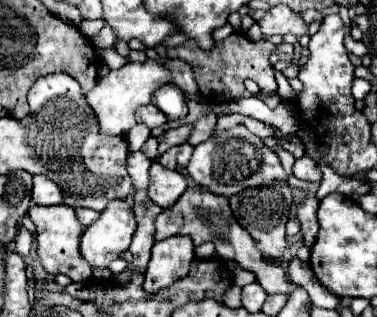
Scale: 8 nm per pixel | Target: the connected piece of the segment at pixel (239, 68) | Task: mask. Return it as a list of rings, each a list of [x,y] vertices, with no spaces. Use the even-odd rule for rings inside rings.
[[[233,33],[227,39],[219,41],[211,51],[203,51],[197,47],[193,39],[183,41],[179,47],[169,47],[167,55],[173,59],[181,59],[193,67],[193,77],[199,85],[199,93],[207,103],[231,101],[235,97],[245,95],[245,79],[253,79],[263,89],[263,101],[273,109],[279,103],[275,95],[275,69],[269,61],[269,55],[275,51],[275,45],[269,41],[251,41],[245,33]]]

